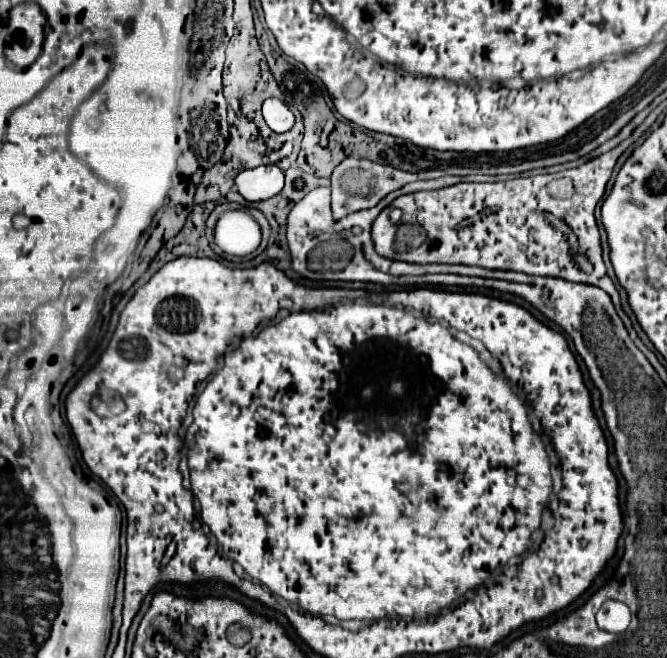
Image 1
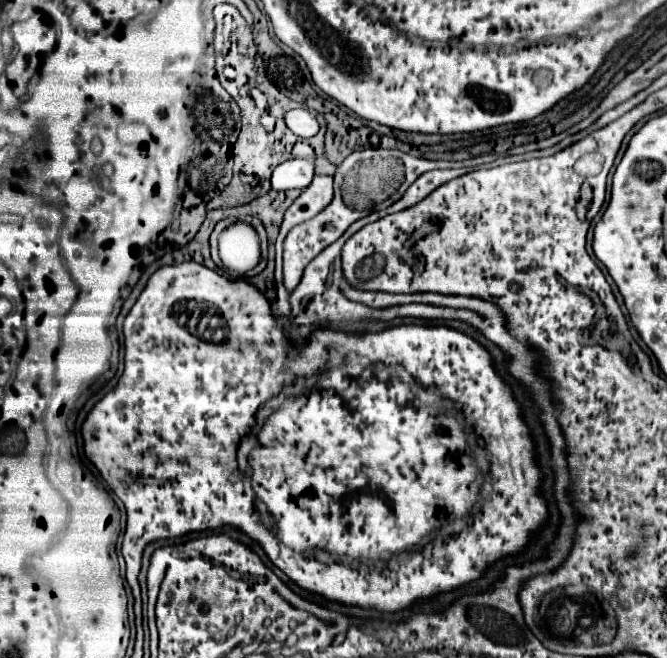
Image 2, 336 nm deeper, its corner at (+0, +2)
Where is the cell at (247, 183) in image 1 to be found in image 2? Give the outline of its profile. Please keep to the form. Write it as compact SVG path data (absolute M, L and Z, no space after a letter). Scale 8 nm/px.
M288 159L272 173L272 189L306 189L314 179L314 163L308 159Z

